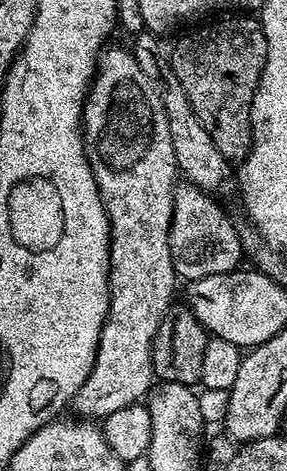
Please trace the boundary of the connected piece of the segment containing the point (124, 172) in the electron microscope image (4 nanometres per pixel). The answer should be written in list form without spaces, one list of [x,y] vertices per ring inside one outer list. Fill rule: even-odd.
[[[109,46],[98,60],[96,78],[92,80],[92,85],[88,88],[88,97],[84,100],[84,117],[82,120],[84,128],[84,152],[88,158],[88,163],[92,167],[94,181],[100,190],[100,200],[104,203],[104,208],[108,214],[108,230],[110,232],[108,241],[108,248],[110,249],[108,291],[112,296],[108,306],[108,316],[102,325],[102,333],[98,341],[98,349],[94,357],[92,372],[88,374],[82,389],[78,389],[78,393],[72,398],[70,404],[71,410],[76,410],[75,414],[77,416],[93,421],[102,421],[110,413],[118,413],[118,409],[126,409],[130,405],[141,402],[153,390],[152,342],[154,341],[154,333],[158,333],[160,319],[173,306],[172,294],[176,291],[176,283],[178,284],[178,276],[172,264],[170,241],[168,240],[168,230],[172,220],[172,195],[176,192],[178,186],[178,168],[176,166],[176,158],[174,157],[174,145],[170,141],[170,129],[166,126],[166,113],[162,109],[162,101],[158,97],[158,93],[154,93],[154,85],[150,85],[146,73],[142,73],[142,69],[138,69],[138,61],[132,56],[131,50],[124,48],[123,51],[120,47],[111,47]]]

